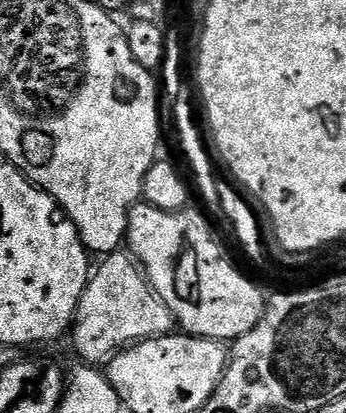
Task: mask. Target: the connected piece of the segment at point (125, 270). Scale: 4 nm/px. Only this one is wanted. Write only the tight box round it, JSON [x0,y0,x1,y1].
[72,253,176,368]

